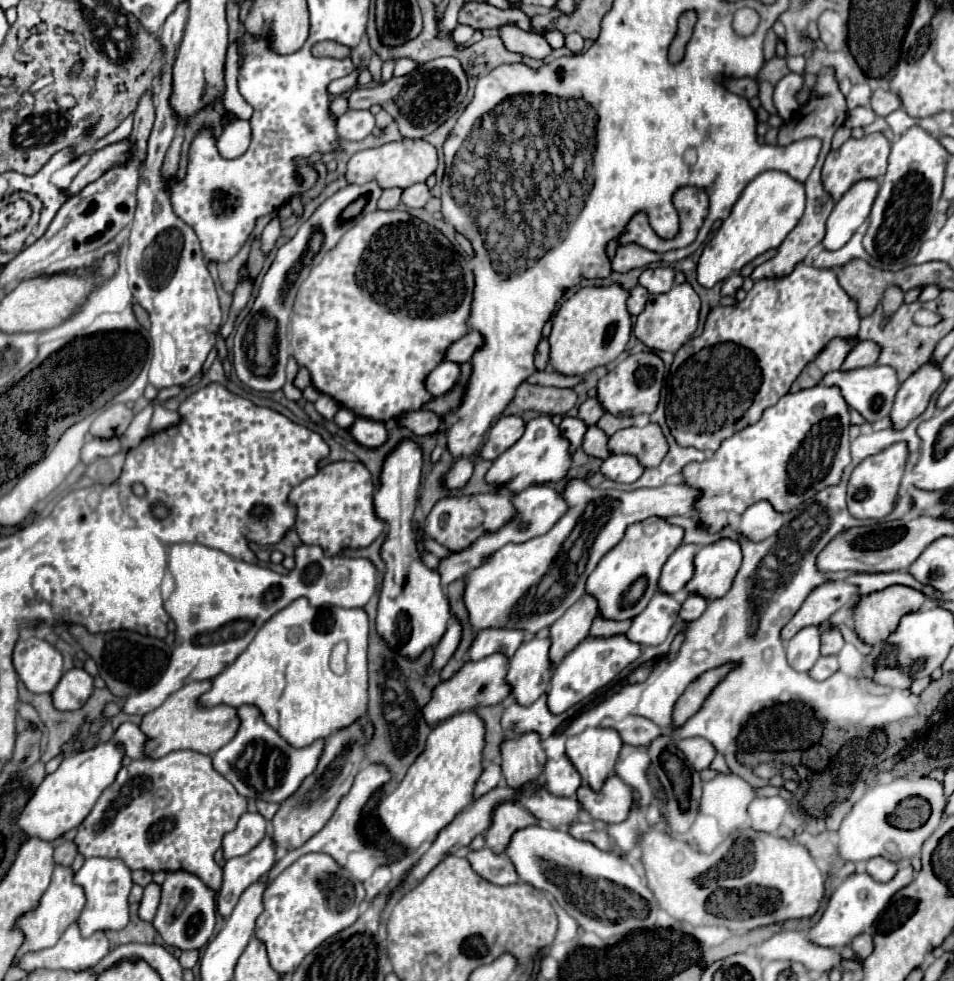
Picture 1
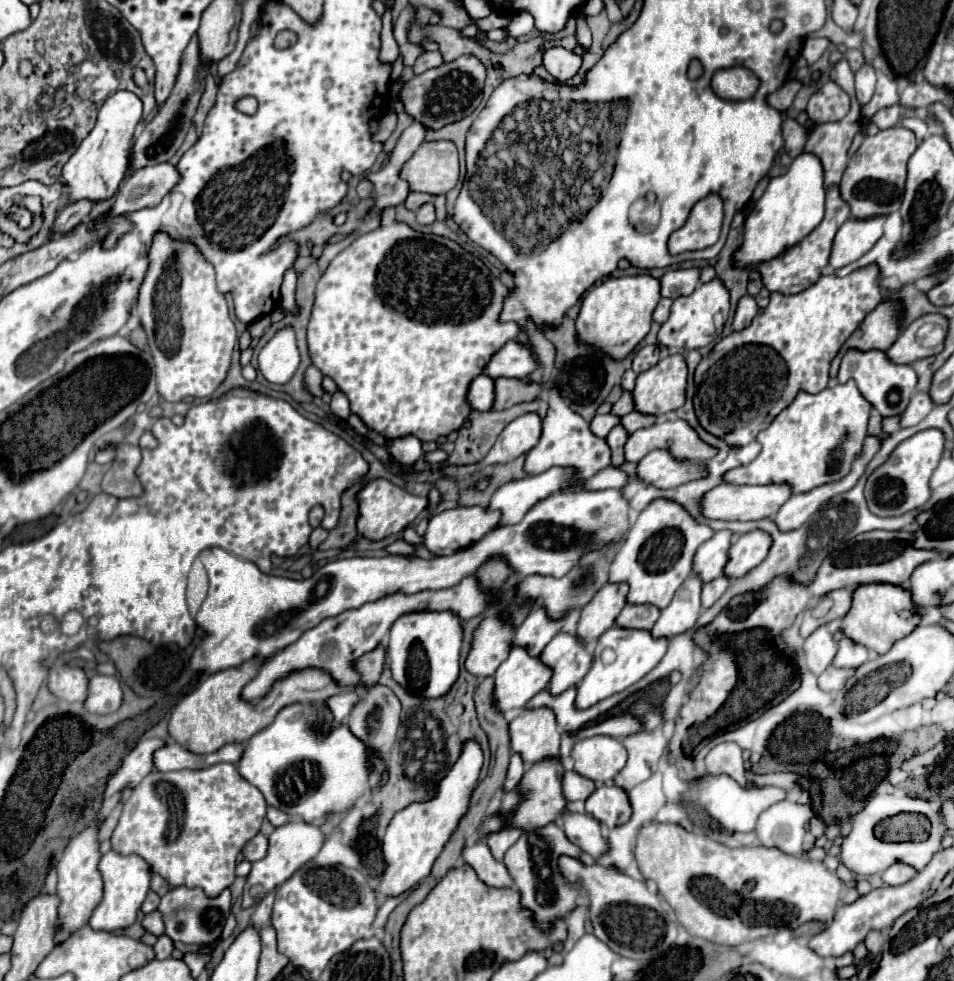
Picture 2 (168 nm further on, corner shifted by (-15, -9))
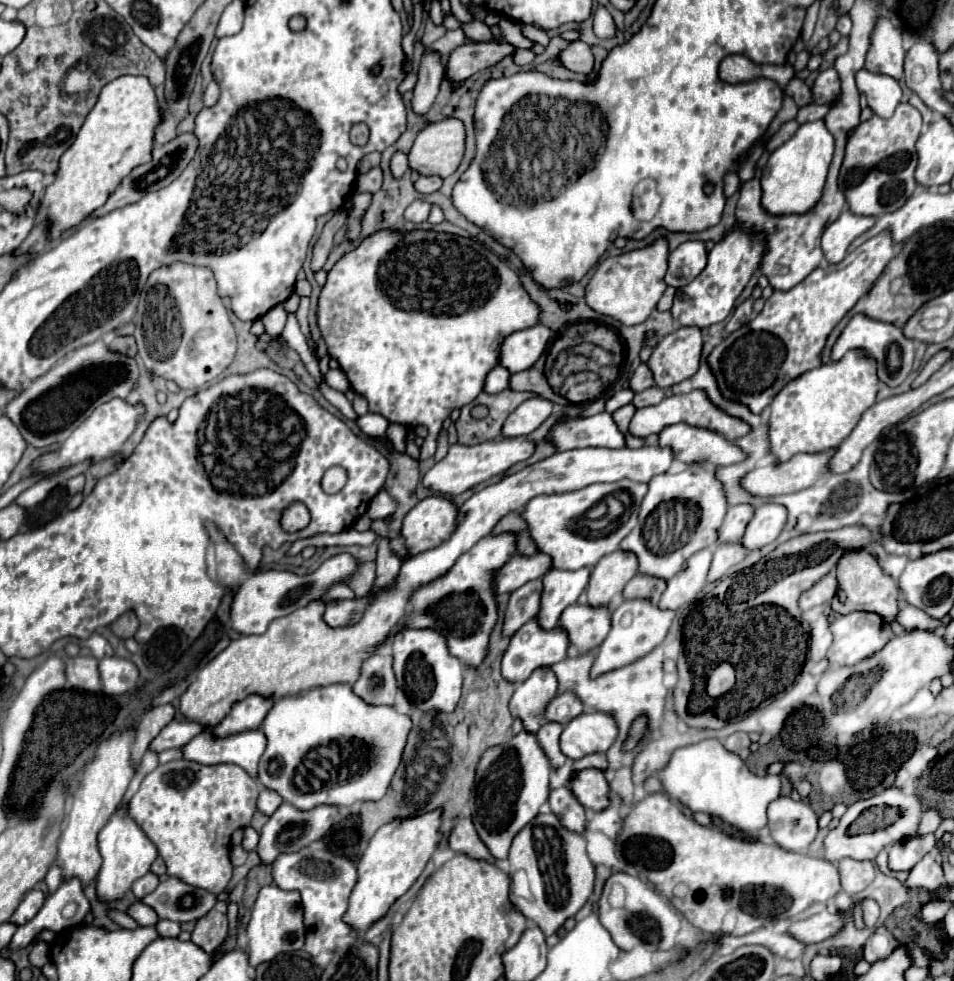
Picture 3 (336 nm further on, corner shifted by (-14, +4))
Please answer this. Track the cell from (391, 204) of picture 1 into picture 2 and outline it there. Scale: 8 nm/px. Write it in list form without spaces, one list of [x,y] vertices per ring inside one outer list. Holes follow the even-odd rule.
[[[410,192],[404,204],[406,204],[406,206],[408,206],[410,210],[414,210],[414,212],[416,212],[416,210],[418,210],[418,208],[420,208],[422,204],[426,204],[426,202],[432,202],[432,198],[434,198],[432,194],[420,194],[420,192]]]

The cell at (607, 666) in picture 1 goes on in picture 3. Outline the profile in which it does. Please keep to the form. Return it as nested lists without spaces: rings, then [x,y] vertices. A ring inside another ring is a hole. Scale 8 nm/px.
[[[645,599],[623,601],[615,611],[611,611],[611,631],[607,639],[601,643],[601,647],[597,649],[597,655],[591,667],[591,677],[599,677],[603,673],[627,667],[639,661],[641,657],[649,655],[657,645],[663,643],[673,617],[675,617],[673,611],[661,611],[657,605]]]

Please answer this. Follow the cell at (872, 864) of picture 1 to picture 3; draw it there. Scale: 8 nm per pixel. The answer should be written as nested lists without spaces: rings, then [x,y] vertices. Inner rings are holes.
[[[929,833],[907,843],[895,843],[889,849],[889,869],[891,871],[909,871],[913,865],[935,847],[935,835]]]

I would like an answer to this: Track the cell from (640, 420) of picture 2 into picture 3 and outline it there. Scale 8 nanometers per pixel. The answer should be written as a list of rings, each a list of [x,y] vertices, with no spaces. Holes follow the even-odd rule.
[[[649,387],[649,389],[645,389],[645,391],[641,391],[641,393],[635,395],[633,405],[635,405],[637,409],[641,409],[641,407],[651,407],[651,405],[657,405],[659,401],[663,401],[663,397],[665,397],[665,391],[663,391],[663,389],[659,389],[659,387]]]

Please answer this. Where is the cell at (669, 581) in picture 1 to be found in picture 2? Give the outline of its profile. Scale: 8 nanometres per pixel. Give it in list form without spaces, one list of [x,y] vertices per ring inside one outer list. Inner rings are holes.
[[[730,530],[716,532],[708,542],[704,542],[694,558],[694,572],[700,574],[702,582],[710,582],[724,572],[726,562],[730,560],[728,550],[734,534]]]

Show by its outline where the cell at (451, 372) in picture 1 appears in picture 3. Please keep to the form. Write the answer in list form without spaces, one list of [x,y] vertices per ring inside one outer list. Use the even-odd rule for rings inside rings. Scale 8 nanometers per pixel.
[[[495,365],[495,367],[487,373],[487,377],[485,377],[483,391],[485,391],[485,393],[501,393],[503,389],[509,387],[509,377],[511,377],[511,373],[509,373],[505,367]]]

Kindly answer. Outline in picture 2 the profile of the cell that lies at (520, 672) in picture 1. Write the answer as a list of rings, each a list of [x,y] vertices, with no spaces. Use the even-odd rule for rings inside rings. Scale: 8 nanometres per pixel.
[[[558,632],[548,642],[540,658],[554,672],[550,680],[552,694],[560,694],[570,686],[576,686],[586,676],[594,662],[594,656],[588,650],[588,646],[576,634],[566,632]]]

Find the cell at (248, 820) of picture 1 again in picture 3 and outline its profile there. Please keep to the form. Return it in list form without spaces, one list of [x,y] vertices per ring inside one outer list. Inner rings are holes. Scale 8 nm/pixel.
[[[249,825],[249,827],[245,827],[245,837],[243,837],[243,849],[245,851],[253,851],[255,847],[257,847],[257,841],[259,841],[259,833]]]

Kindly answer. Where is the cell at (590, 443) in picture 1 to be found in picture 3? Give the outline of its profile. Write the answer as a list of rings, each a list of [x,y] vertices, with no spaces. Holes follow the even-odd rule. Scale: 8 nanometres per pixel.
[[[631,403],[625,405],[625,407],[621,407],[621,409],[617,409],[617,411],[613,413],[613,421],[615,421],[615,425],[619,427],[619,431],[621,431],[623,435],[627,435],[627,425],[629,425],[633,413],[635,413],[635,407],[633,407]]]

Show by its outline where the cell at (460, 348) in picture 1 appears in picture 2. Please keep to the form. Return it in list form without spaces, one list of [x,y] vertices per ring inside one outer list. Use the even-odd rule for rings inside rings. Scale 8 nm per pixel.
[[[516,340],[506,342],[488,362],[484,374],[490,378],[528,378],[540,368],[538,356],[532,348],[526,344],[520,344]]]

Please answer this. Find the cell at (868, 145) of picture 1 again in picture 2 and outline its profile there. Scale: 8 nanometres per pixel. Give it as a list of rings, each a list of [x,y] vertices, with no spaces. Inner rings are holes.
[[[904,126],[886,128],[880,130],[876,136],[864,138],[862,146],[850,158],[840,182],[840,194],[852,210],[852,218],[866,220],[900,210],[900,198],[906,184],[906,164],[916,148],[918,142],[914,132]]]

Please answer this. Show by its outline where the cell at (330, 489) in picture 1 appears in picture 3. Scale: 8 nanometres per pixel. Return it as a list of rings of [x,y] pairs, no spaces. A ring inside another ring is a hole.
[[[523,437],[497,439],[497,441],[487,441],[487,443],[481,443],[481,445],[473,445],[473,447],[451,445],[447,457],[441,459],[433,469],[427,471],[427,475],[423,477],[423,485],[427,489],[435,491],[435,493],[441,493],[441,495],[459,495],[459,493],[471,489],[473,485],[507,471],[511,465],[515,465],[519,461],[525,461],[527,457],[531,457],[533,449],[535,449],[535,445],[529,443]]]

